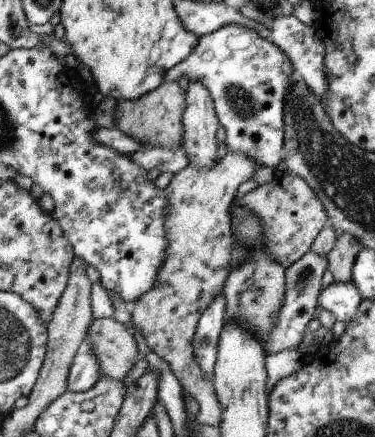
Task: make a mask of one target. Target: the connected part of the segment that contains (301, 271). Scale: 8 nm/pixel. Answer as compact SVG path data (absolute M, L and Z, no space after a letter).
M309 251L287 268L285 305L278 315L275 329L266 337L267 354L276 354L287 348L297 348L301 343L301 335L317 309L317 297L321 295L321 287L323 287L321 277L327 269L327 258L321 257L317 252Z

